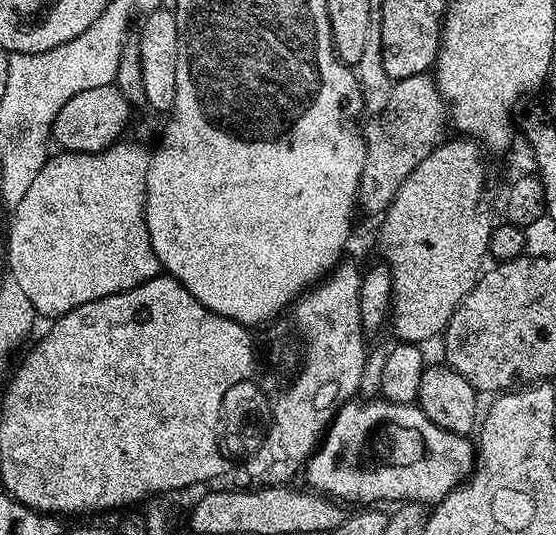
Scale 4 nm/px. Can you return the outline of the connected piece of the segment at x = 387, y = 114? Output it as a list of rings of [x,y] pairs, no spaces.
[[[430,73],[405,76],[392,85],[385,108],[370,121],[363,130],[365,164],[361,168],[357,206],[367,214],[382,216],[391,207],[405,176],[445,140],[443,129],[449,126],[449,107]]]

